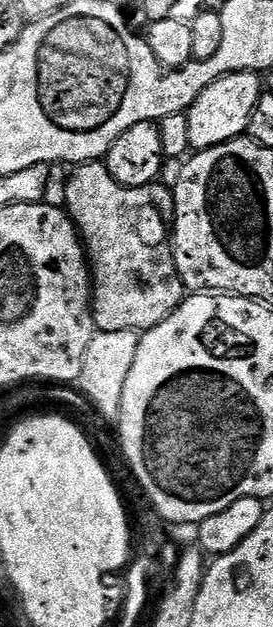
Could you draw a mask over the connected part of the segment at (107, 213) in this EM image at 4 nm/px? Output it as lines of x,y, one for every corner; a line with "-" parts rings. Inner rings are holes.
100,160
78,164
74,169
77,170
67,177
64,210
77,228
87,254
94,326
102,333
131,331
140,335
174,313
187,293
173,266
171,233
167,228
167,214
171,209
170,190
161,183
143,187
120,185

